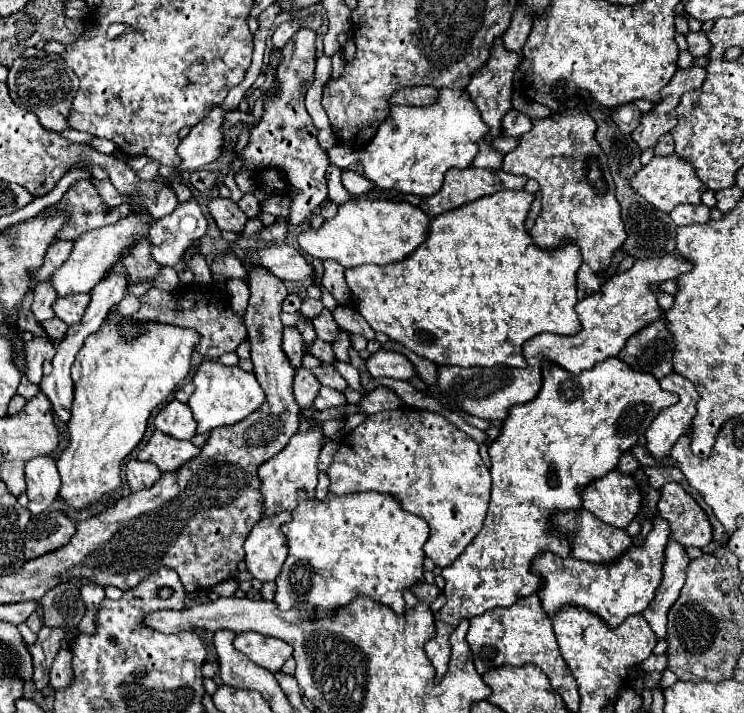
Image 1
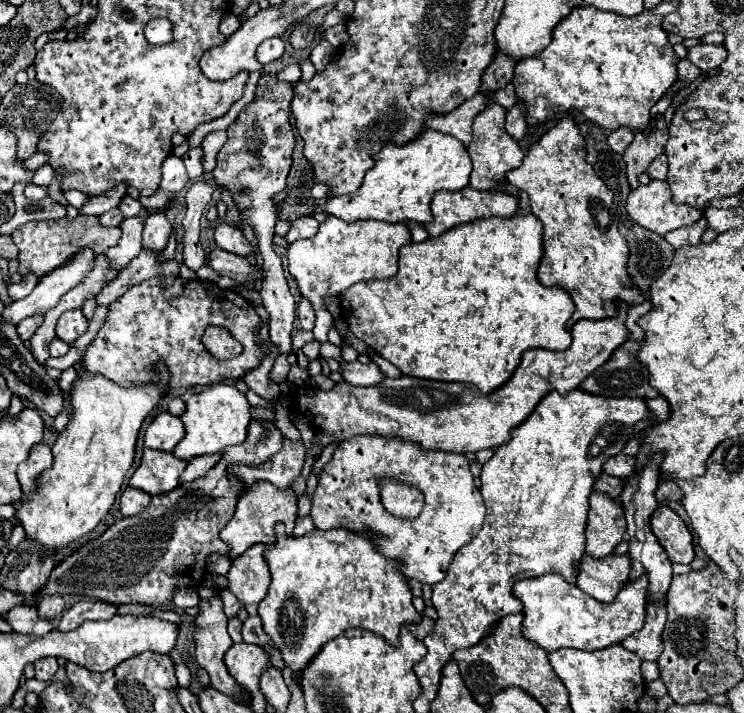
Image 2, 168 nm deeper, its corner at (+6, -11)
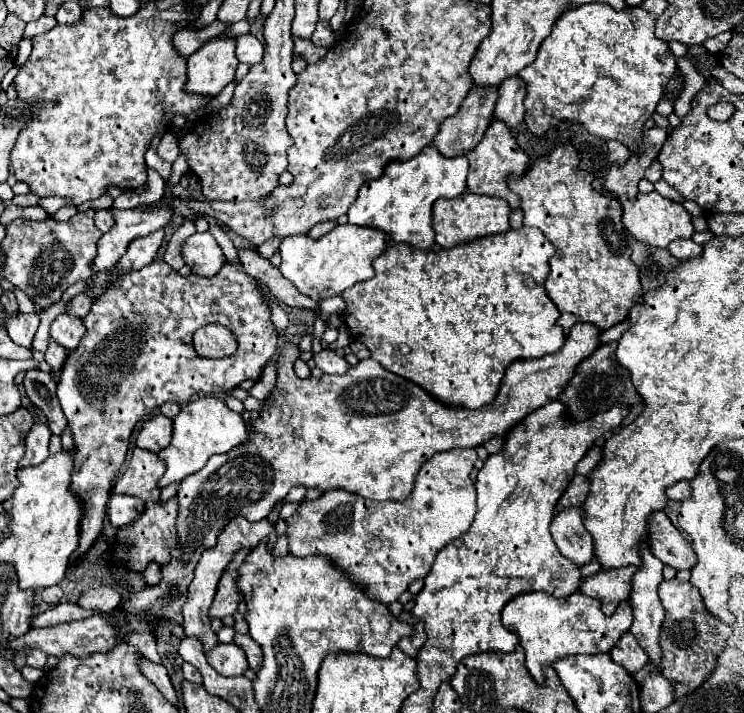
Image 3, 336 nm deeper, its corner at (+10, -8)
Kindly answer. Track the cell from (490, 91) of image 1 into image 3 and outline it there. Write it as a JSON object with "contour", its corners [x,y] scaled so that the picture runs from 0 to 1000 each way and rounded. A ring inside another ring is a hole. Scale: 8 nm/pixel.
{"contour":[[[664,167],[656,178],[656,184],[651,187],[648,198],[632,212],[626,215],[626,223],[632,229],[632,243],[629,243],[629,268],[642,271],[642,273],[659,273],[659,276],[669,276],[677,279],[688,296],[699,293],[699,282],[696,273],[691,273],[683,265],[683,251],[685,248],[699,248],[712,237],[712,223],[707,220],[707,215],[694,203],[694,195],[688,192],[685,181]]]}

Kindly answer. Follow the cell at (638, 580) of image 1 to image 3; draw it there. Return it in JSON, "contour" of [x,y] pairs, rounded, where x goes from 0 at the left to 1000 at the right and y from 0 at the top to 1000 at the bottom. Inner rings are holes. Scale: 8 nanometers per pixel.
{"contour":[[[731,829],[704,832],[691,837],[675,857],[675,874],[696,891],[702,910],[707,913],[707,935],[720,958],[734,958],[731,935],[763,919],[804,919],[817,916],[828,899],[844,888],[849,877],[847,846],[833,846],[823,865],[815,865],[806,854],[806,843],[769,832],[761,840],[747,840]]]}

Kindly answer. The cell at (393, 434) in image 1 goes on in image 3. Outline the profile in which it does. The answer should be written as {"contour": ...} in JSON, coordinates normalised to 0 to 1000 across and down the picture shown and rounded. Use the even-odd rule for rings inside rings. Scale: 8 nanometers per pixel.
{"contour":[[[605,630],[583,638],[567,652],[565,663],[559,666],[559,677],[548,703],[508,705],[468,689],[441,689],[422,703],[406,703],[401,708],[401,717],[384,731],[387,773],[395,781],[433,778],[446,784],[446,790],[462,806],[468,806],[470,815],[487,820],[489,829],[503,837],[503,843],[524,849],[548,826],[556,812],[570,812],[575,806],[586,776],[597,764],[602,764],[613,753],[621,753],[634,736],[640,719],[640,686],[632,672],[632,661],[637,658],[640,644],[640,630]]]}

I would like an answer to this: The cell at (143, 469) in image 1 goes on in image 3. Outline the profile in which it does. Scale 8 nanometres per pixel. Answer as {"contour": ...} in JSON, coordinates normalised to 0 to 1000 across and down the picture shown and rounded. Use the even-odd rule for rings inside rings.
{"contour":[[[151,694],[145,703],[145,728],[153,742],[164,742],[167,736],[185,728],[194,719],[194,703],[172,694]]]}

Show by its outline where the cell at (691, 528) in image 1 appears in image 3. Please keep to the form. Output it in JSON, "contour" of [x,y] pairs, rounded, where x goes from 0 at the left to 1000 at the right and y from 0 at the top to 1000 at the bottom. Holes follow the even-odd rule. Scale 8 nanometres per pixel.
{"contour":[[[882,717],[874,725],[874,773],[892,790],[914,798],[930,798],[935,792],[935,776],[919,750],[903,736],[892,717]]]}

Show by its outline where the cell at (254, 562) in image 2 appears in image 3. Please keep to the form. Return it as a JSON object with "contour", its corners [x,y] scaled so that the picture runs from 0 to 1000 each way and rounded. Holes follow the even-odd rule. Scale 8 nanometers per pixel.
{"contour":[[[323,773],[317,776],[317,781],[312,781],[312,790],[304,795],[304,801],[298,804],[296,815],[293,815],[293,829],[290,829],[290,837],[285,843],[285,854],[280,857],[285,868],[298,868],[304,863],[312,863],[320,851],[320,846],[325,843],[325,835],[317,823],[317,815],[320,815],[320,806],[317,806],[317,798],[323,790],[328,790],[328,781],[333,778],[333,773]]]}

